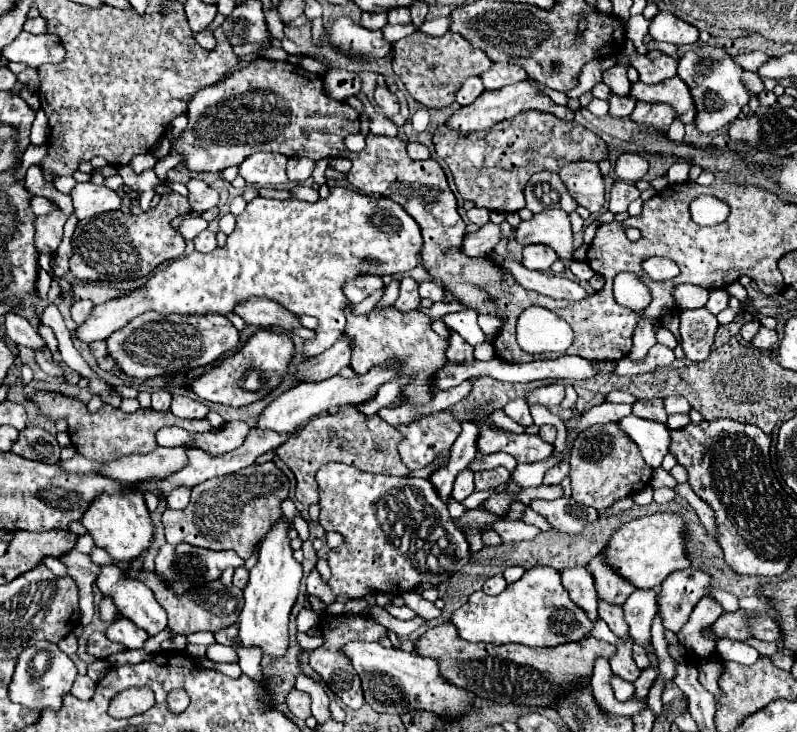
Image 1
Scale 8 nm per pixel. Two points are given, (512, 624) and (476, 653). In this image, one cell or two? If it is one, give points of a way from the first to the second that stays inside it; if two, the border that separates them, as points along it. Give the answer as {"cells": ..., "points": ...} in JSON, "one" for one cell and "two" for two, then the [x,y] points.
{"cells":"two","points":[[450,624],[454,626],[459,636],[467,642],[484,642],[486,645],[495,646],[525,645],[530,646],[530,649],[544,649]]}

